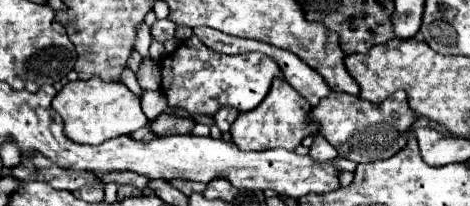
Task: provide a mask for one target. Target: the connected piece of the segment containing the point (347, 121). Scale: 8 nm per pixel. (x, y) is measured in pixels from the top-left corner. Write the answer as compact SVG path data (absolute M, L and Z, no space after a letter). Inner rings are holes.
M401 90L381 104L373 104L361 100L359 96L343 92L333 92L331 96L325 96L317 104L317 108L313 108L313 118L321 128L319 132L327 136L329 144L339 152L339 158L347 158L359 164L359 162L387 160L401 148L405 148L407 138L403 138L403 132L407 132L417 122L419 116L409 108L407 94ZM401 138L405 142L401 142Z

